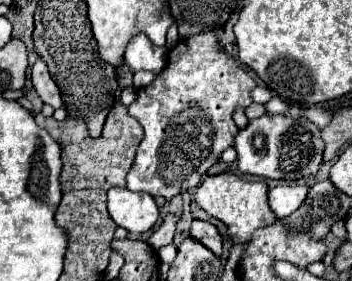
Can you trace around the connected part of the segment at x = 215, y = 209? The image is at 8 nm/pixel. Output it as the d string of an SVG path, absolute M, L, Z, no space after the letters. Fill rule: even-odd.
M234 173L208 175L196 189L196 203L212 217L220 219L228 227L228 235L234 243L248 243L256 229L268 227L276 221L274 211L268 205L268 185L264 181L244 181Z

